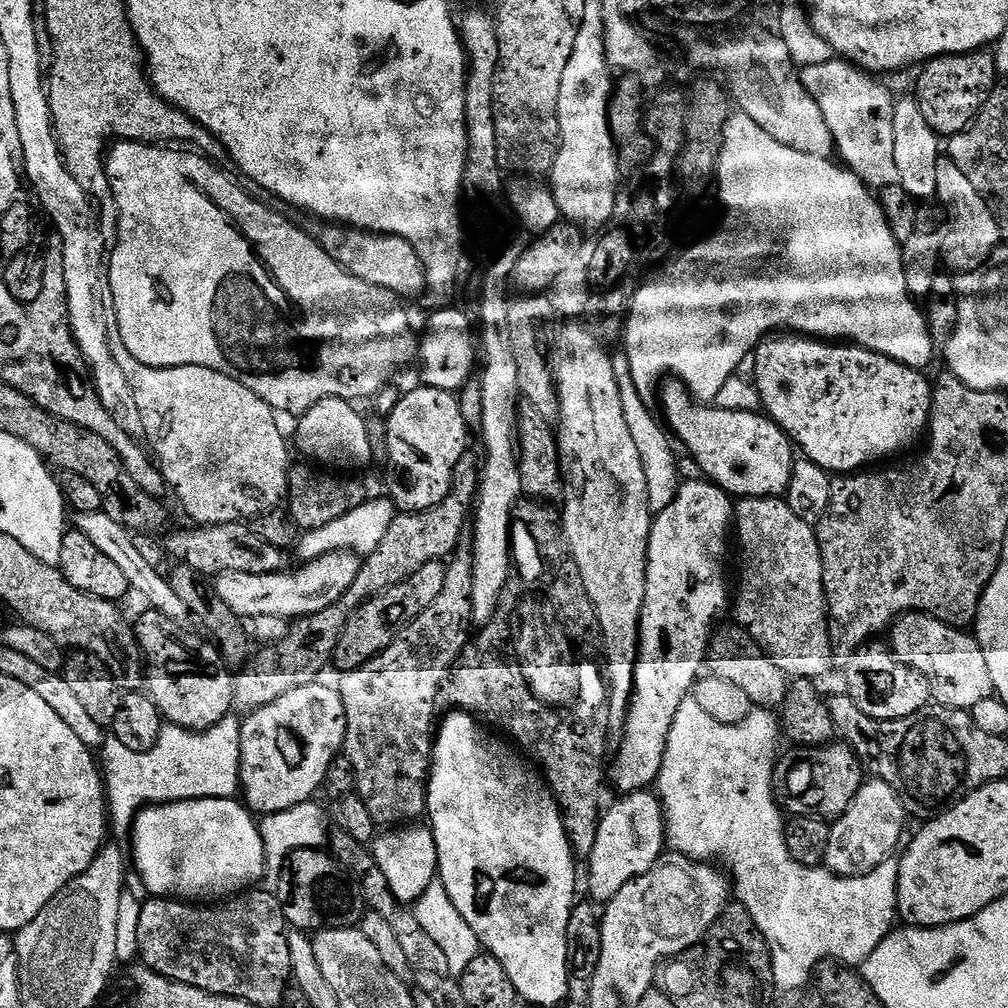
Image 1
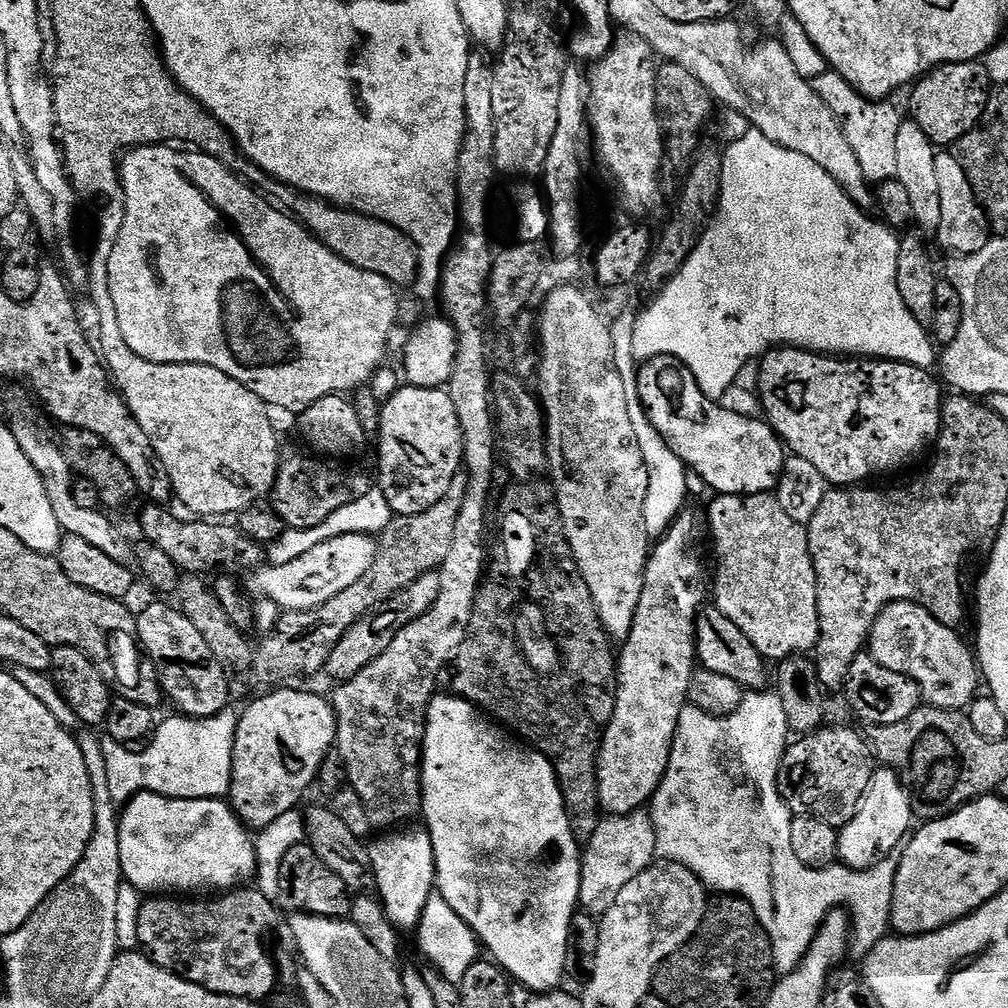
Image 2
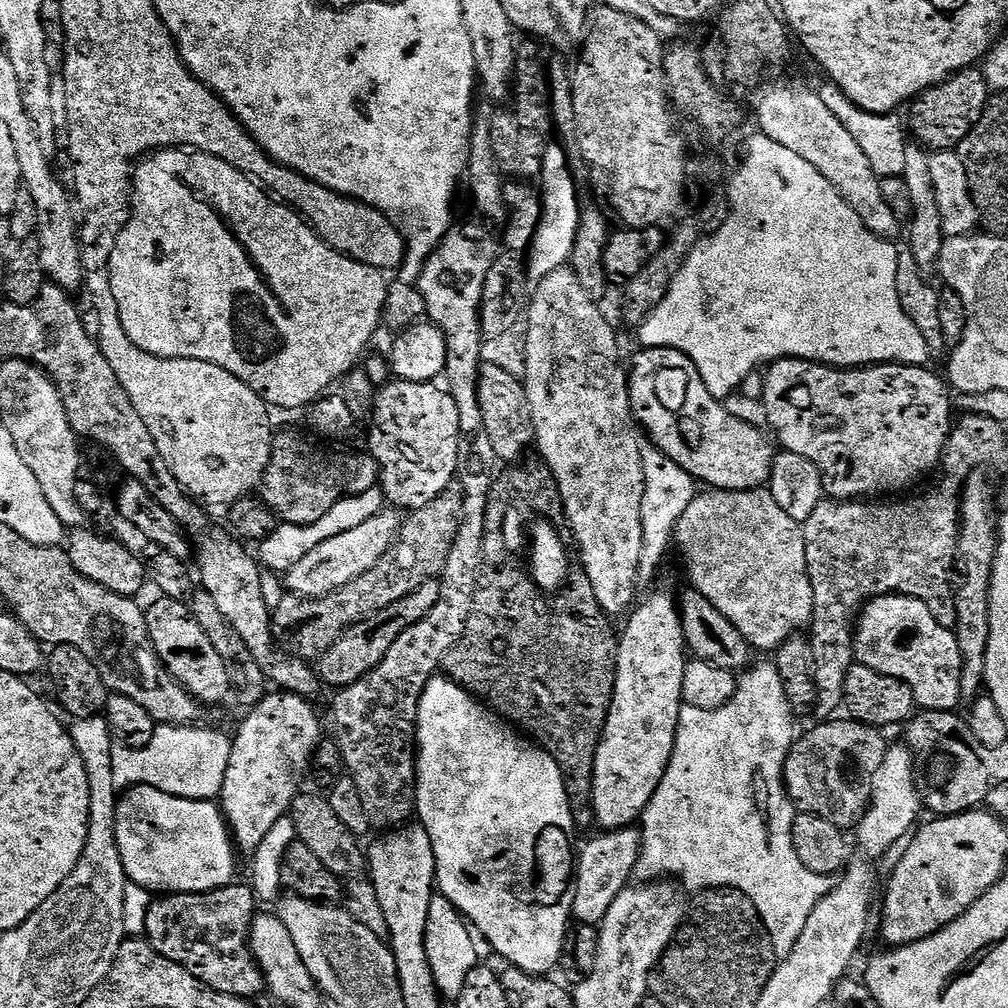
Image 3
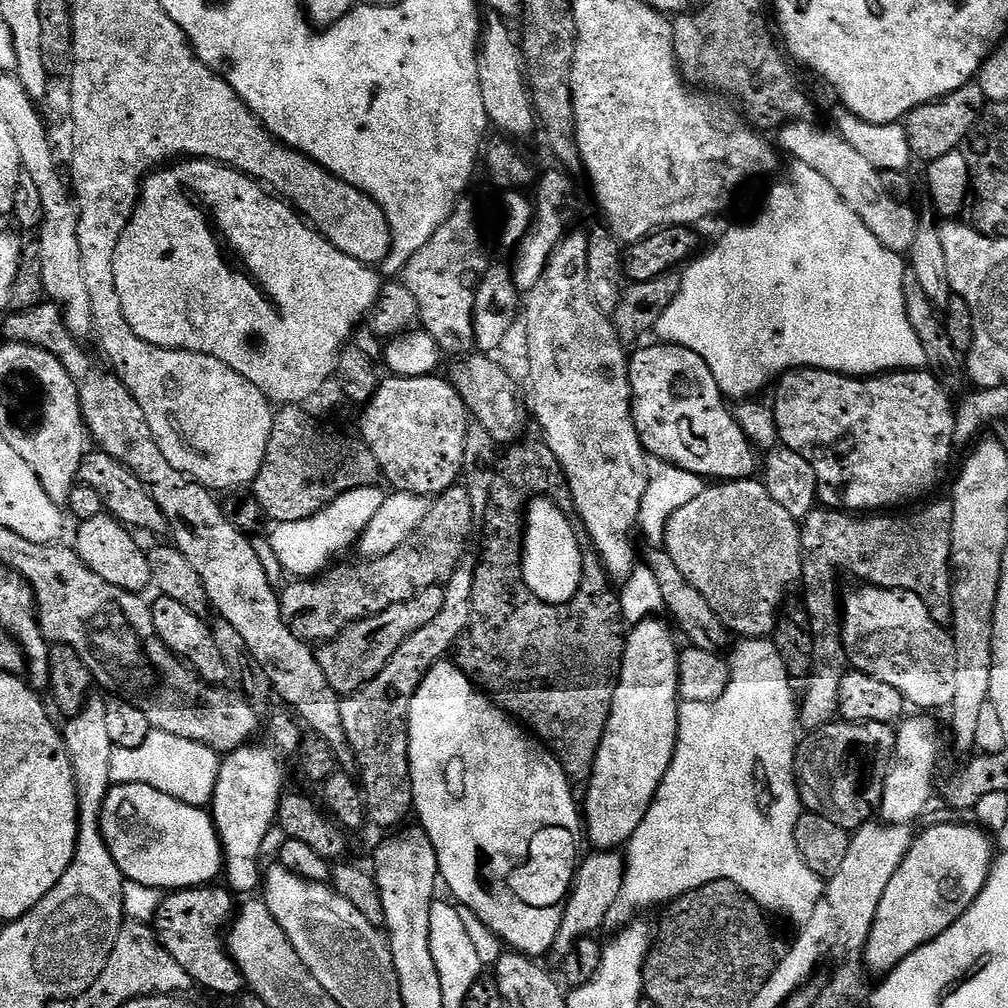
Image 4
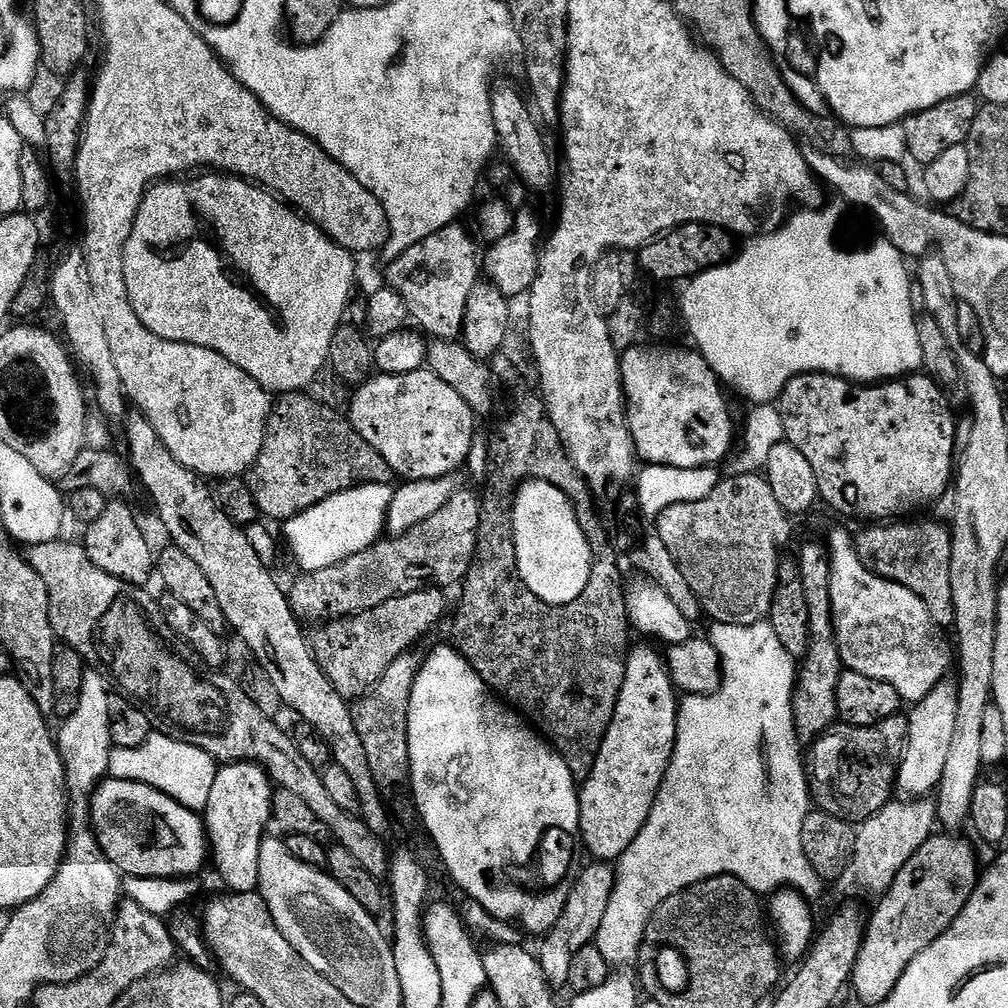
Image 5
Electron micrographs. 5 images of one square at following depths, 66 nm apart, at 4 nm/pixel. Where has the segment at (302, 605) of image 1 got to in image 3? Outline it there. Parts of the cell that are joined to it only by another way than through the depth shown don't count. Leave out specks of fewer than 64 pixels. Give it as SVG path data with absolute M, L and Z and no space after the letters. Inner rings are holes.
M385 510L362 522L362 526L346 530L346 534L334 534L334 538L326 538L326 542L314 546L314 550L310 550L310 554L306 554L302 562L298 562L286 573L283 580L288 588L285 589L293 596L306 596L309 600L316 600L354 582L354 578L366 574L366 570L370 570L388 553L394 537L399 533L401 523L402 516L399 511Z

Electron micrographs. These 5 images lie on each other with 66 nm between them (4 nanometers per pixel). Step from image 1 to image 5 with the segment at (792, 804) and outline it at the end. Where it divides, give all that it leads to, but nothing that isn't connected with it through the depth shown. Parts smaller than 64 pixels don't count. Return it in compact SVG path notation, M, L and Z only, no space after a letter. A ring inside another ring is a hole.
M897 714L886 718L882 722L877 724L871 724L870 726L862 726L861 728L853 728L851 726L833 726L828 729L824 735L819 736L811 745L812 748L812 760L810 756L810 767L807 769L808 779L810 781L810 796L814 801L815 807L819 811L830 814L834 818L842 818L847 824L853 826L859 826L868 820L874 814L878 814L882 809L887 806L893 799L892 792L896 788L896 774L900 770L900 762L904 759L904 744L908 740L908 718L907 715Z

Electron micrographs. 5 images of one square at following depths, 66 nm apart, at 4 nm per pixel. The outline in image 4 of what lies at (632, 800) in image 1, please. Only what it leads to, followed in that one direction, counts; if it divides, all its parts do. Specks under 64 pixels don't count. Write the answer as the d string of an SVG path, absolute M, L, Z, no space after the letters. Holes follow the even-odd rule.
M596 850L579 861L576 870L576 879L572 881L572 890L568 894L568 902L564 905L562 914L562 926L556 935L556 941L552 947L552 952L557 957L563 958L570 954L570 950L577 942L591 937L596 931L607 925L608 915L618 902L618 894L622 890L624 881L624 861L625 857L616 850Z

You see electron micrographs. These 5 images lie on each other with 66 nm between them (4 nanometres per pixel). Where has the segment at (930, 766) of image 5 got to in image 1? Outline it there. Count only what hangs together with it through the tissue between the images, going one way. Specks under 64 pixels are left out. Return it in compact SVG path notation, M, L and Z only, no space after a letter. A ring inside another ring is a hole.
M875 778L865 779L846 814L838 817L830 827L830 842L824 855L828 871L836 876L870 874L870 870L874 870L901 847L900 835L904 832L904 820L904 807L893 788Z

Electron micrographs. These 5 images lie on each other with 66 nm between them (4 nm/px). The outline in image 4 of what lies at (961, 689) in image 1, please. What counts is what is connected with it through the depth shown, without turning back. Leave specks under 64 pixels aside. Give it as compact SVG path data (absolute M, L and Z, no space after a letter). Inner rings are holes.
M856 586L856 589L853 590L852 593L849 594L848 597L843 597L842 600L842 619L840 621L840 642L843 644L844 649L846 650L846 654L848 655L849 665L855 671L861 672L862 674L870 674L870 678L878 678L878 682L886 682L886 686L894 686L894 690L898 690L902 694L902 698L916 710L932 710L928 708L944 708L947 709L949 705L952 703L952 699L954 698L954 642L952 641L951 631L945 625L939 624L938 622L934 622L934 618L930 614L930 610L926 610L926 606L922 602L922 598L918 598L918 594L910 594L909 592L903 592L902 590L898 590L897 588L874 588L871 586Z

